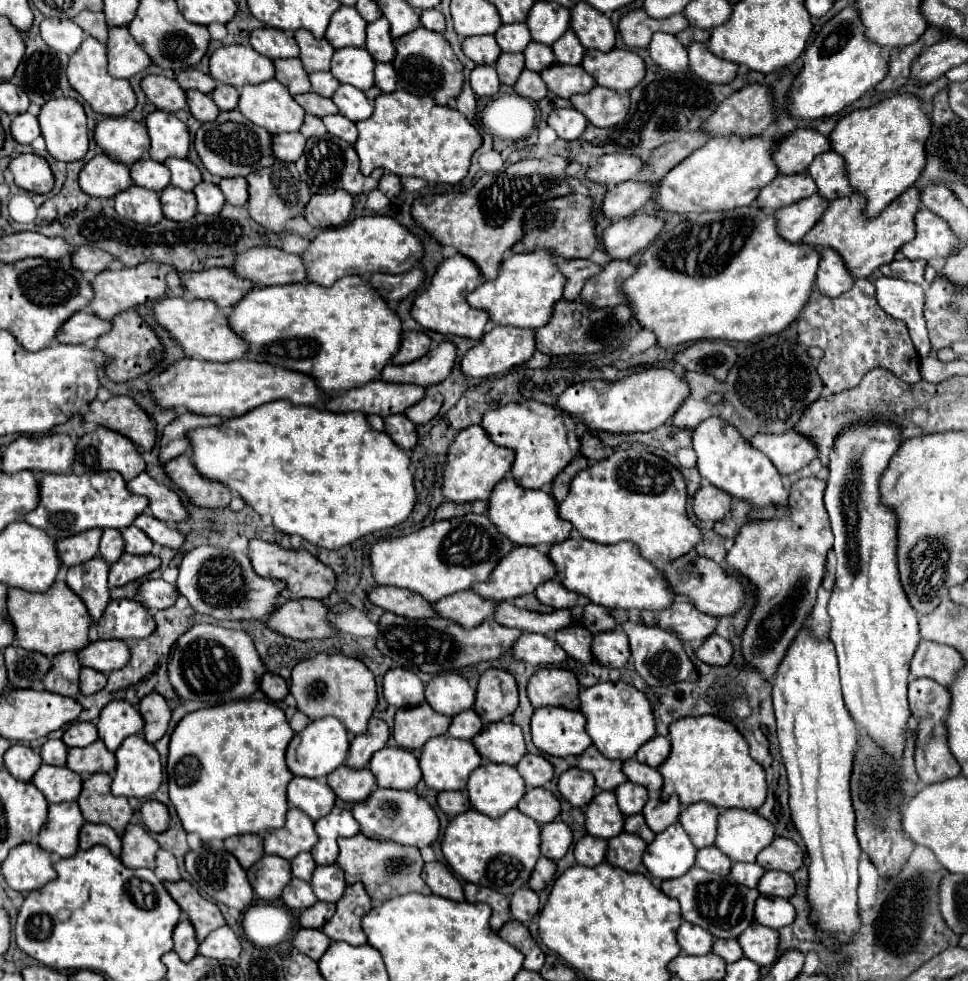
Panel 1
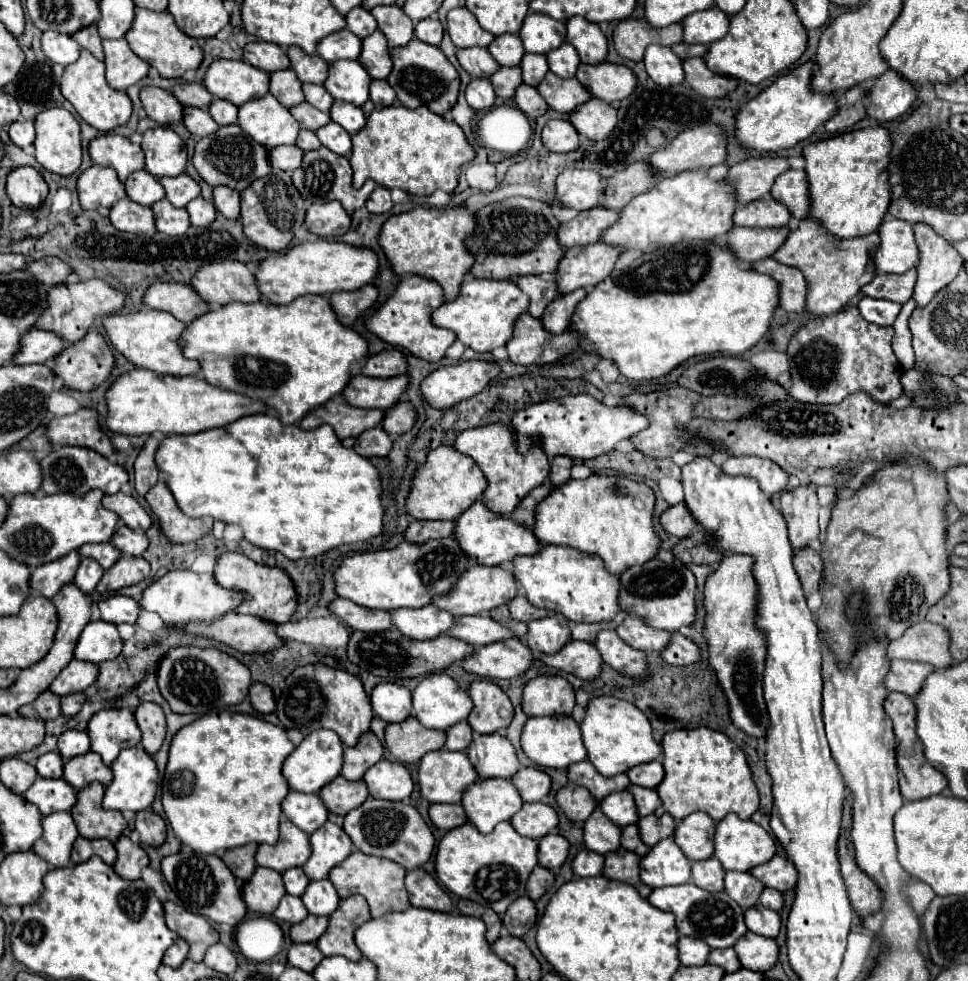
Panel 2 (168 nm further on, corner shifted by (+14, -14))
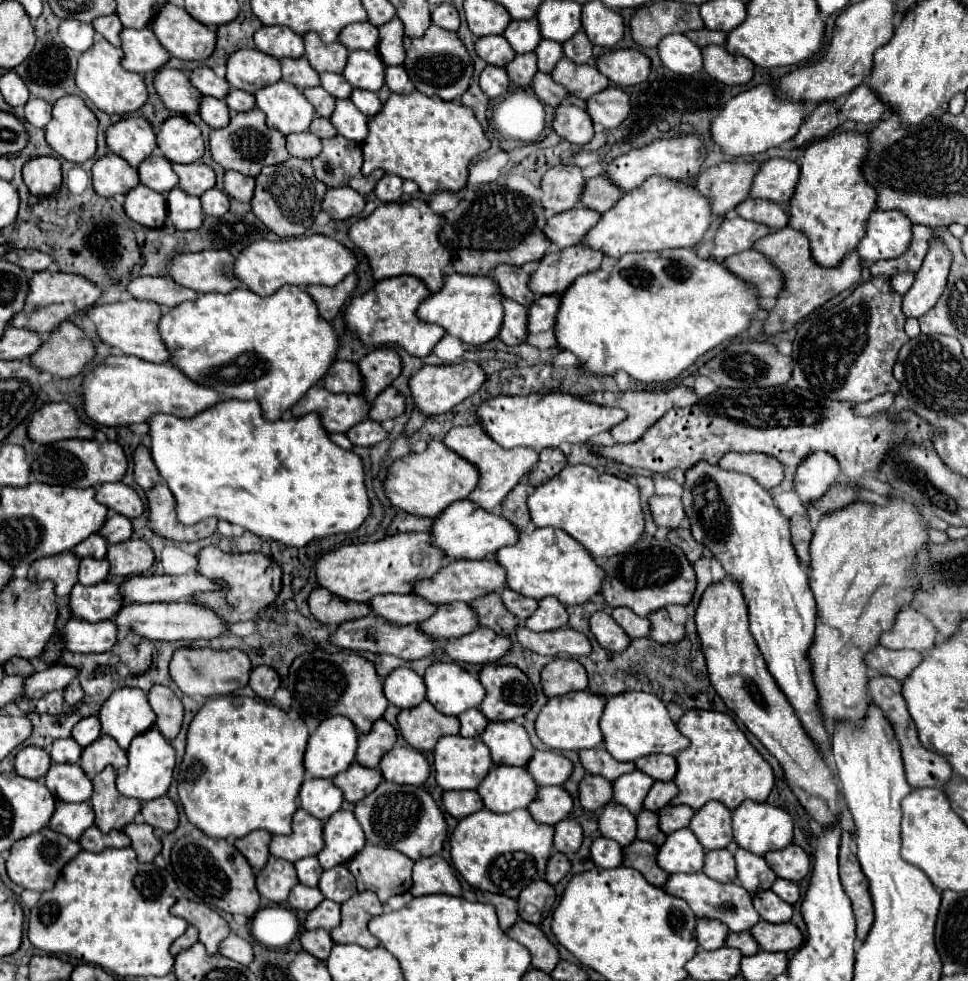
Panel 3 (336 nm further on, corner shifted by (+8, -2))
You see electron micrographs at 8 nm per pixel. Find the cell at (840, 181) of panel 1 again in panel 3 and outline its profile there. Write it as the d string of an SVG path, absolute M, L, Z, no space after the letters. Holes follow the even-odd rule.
M790 159L764 161L760 173L754 179L750 197L770 199L788 207L796 191L798 179L800 179L800 165L796 161L790 161Z

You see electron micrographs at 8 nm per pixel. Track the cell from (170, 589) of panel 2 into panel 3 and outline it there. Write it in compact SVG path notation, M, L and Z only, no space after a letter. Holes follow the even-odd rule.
M196 569L184 575L136 575L120 587L126 603L168 603L188 601L192 595L206 591L220 591L222 585L200 575Z

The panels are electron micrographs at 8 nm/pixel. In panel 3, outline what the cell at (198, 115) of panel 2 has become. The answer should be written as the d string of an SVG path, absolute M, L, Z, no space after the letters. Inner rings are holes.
M202 97L198 113L202 121L208 123L212 129L220 129L228 125L228 119L230 119L230 109L224 105L222 99L216 99L216 97Z

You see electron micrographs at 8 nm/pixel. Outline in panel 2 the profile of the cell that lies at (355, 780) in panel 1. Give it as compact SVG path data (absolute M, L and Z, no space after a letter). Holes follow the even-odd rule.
M338 775L320 791L320 799L324 801L326 809L336 815L346 815L348 811L360 807L368 795L370 793L364 781L348 781L342 775Z

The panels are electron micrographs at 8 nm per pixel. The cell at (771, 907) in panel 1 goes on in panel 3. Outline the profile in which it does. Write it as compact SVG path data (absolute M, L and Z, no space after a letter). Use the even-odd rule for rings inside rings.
M758 891L754 895L754 907L760 913L764 921L770 923L786 923L792 917L792 905L782 901L776 893L772 891Z

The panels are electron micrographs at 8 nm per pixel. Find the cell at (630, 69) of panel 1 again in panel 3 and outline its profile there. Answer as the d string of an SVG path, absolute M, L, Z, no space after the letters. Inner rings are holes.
M636 49L606 51L596 59L596 69L618 87L642 83L650 73L650 59Z

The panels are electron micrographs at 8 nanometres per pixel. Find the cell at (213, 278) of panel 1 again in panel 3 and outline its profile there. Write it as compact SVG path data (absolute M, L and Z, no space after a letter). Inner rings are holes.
M140 277L134 279L128 285L128 293L134 299L146 299L146 301L156 301L158 305L164 305L166 309L172 309L184 301L194 301L198 299L198 293L178 285L174 279L168 277Z

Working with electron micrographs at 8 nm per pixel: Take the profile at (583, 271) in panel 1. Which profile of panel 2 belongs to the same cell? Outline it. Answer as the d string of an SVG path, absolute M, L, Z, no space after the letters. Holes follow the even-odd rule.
M522 275L514 281L528 297L530 297L530 307L528 313L532 317L540 317L550 301L558 297L556 293L556 283L552 279L542 279L542 277L532 277L532 275Z

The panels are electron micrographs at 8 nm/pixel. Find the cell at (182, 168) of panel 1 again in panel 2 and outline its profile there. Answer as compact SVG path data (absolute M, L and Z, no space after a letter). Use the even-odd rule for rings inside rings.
M186 173L178 177L162 177L160 183L166 189L166 199L174 207L186 207L192 199L200 195L200 185Z

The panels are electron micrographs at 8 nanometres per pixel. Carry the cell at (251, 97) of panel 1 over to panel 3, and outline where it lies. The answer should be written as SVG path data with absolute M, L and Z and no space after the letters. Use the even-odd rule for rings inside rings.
M278 81L254 93L256 107L264 111L266 125L278 129L284 135L308 131L314 119L314 107L304 99L302 91Z

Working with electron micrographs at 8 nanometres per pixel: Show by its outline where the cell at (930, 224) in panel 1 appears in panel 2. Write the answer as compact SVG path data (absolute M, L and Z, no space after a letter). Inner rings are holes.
M884 219L878 227L880 245L874 251L876 273L906 273L918 265L918 249L912 225L902 219Z

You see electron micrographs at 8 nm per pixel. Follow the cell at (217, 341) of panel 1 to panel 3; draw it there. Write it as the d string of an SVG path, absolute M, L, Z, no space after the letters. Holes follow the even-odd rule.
M130 297L126 301L110 303L110 305L94 305L88 313L88 317L94 321L102 341L106 341L108 345L116 347L118 351L122 351L126 355L136 355L150 363L166 363L172 357L166 343L160 339L160 331L158 331L158 323L160 323L162 315L164 313L158 303L138 301L134 297Z

